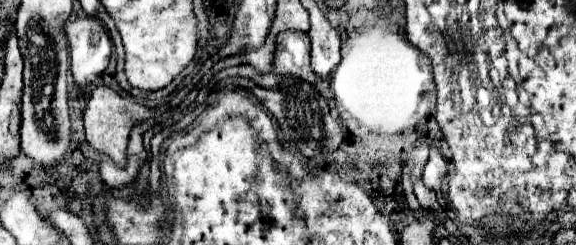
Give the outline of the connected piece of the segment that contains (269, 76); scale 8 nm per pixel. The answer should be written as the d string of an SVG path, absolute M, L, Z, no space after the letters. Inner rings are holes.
M282 31L276 37L276 57L274 57L274 63L266 75L258 73L250 65L232 67L232 75L248 77L256 85L266 87L266 89L278 87L280 77L284 77L284 75L300 77L300 79L308 81L310 85L314 85L328 99L330 109L332 109L332 117L338 119L338 113L334 111L334 97L330 93L328 79L320 79L310 67L310 37L304 31Z

